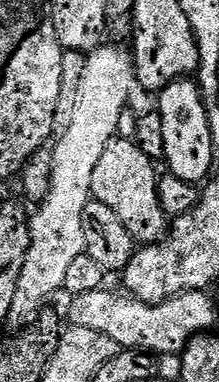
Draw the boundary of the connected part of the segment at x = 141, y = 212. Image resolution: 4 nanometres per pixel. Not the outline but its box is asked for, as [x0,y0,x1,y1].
[91,137,168,245]

